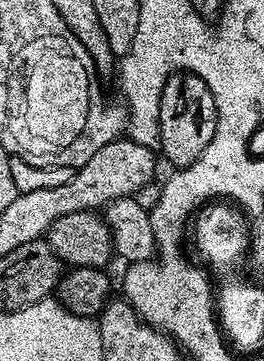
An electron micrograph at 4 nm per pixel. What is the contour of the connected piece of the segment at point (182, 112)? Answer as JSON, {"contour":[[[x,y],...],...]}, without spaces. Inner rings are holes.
{"contour":[[[172,73],[164,83],[160,98],[160,153],[162,151],[174,167],[196,163],[196,159],[204,155],[204,147],[212,143],[212,135],[216,135],[217,122],[216,99],[208,83],[204,83],[204,79],[200,79],[194,73]]]}

